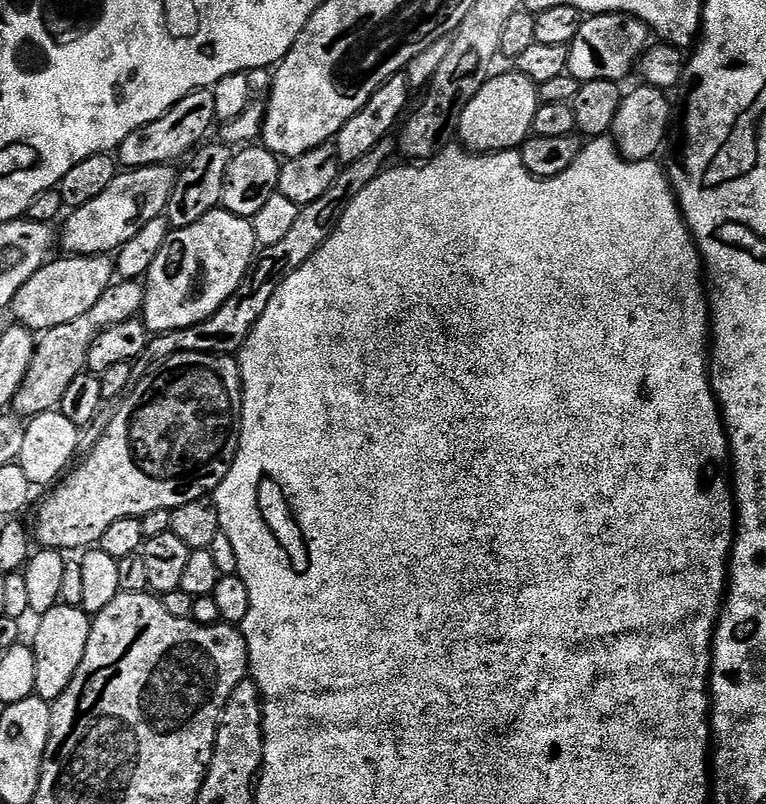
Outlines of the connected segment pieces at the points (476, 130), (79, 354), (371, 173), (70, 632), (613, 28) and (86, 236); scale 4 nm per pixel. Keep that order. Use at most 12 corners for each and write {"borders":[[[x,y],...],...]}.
{"borders":[[[489,75],[462,110],[469,152],[510,152],[532,135],[538,85]],[[140,280],[39,333],[12,399],[21,418],[57,411],[104,328],[137,319]],[[383,140],[343,165],[294,227],[252,257],[206,322],[153,335],[151,347],[232,356],[274,290],[334,234],[350,202],[394,156]],[[59,603],[39,617],[35,695],[51,702],[70,686],[92,616]],[[589,16],[569,76],[624,82],[650,47],[633,16]],[[171,164],[117,171],[67,213],[59,247],[115,253],[165,215]]]}

